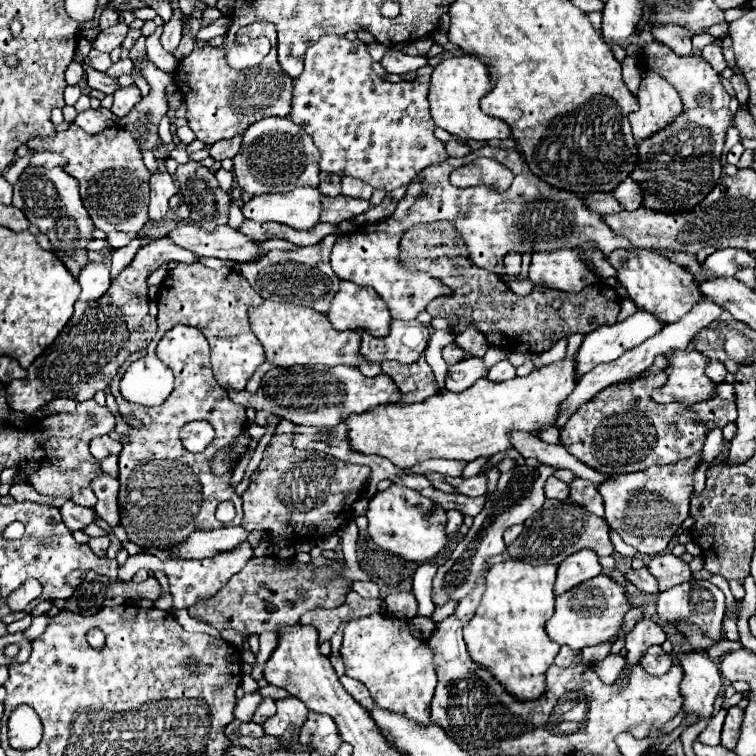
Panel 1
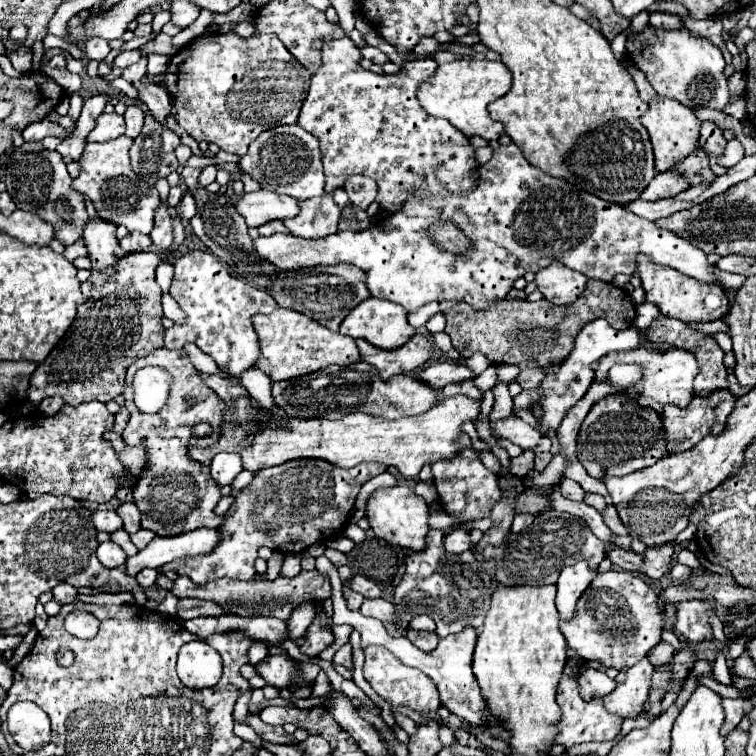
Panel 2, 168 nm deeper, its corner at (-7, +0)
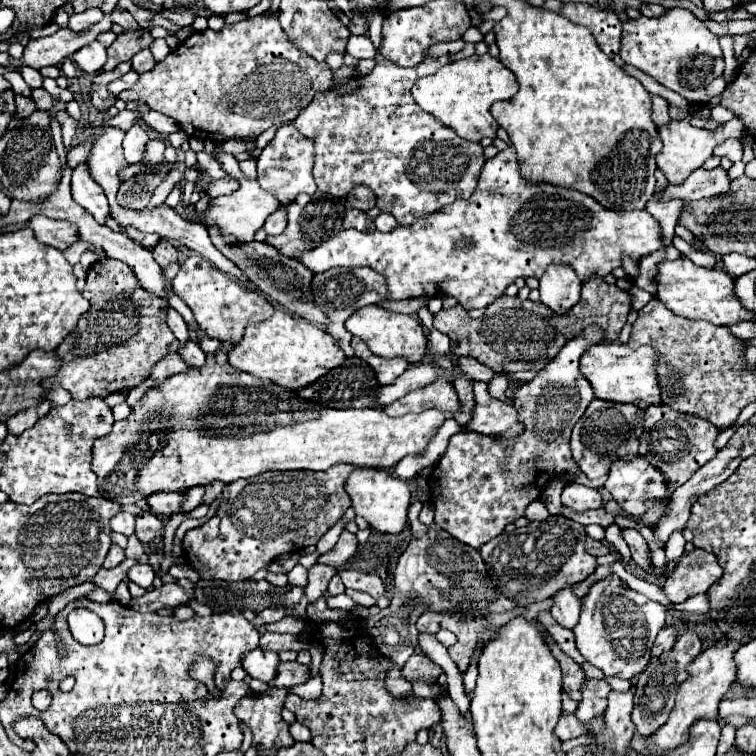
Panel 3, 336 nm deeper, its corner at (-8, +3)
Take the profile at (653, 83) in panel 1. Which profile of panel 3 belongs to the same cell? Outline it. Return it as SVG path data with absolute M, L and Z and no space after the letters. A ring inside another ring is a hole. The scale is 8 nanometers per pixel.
M672 118L666 126L660 126L658 132L660 132L660 140L662 140L664 146L662 146L660 154L656 156L656 162L658 162L658 168L664 172L664 176L668 178L668 182L684 182L684 178L692 170L700 168L712 156L716 146L720 146L728 138L738 138L738 136L748 134L748 130L746 130L746 126L744 126L744 122L740 118L734 118L734 120L718 126L714 132L694 128L688 118L680 118L680 120Z

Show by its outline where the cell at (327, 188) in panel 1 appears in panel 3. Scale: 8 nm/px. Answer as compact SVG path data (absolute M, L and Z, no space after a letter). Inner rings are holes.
M346 208L346 216L344 216L344 228L358 228L358 230L374 230L376 226L372 226L372 220L356 208Z

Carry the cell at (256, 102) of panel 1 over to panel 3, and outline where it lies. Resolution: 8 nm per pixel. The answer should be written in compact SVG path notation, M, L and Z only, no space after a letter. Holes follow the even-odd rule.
M256 16L242 20L238 24L226 24L222 30L214 32L210 28L202 32L190 34L176 50L172 50L162 62L154 66L154 70L140 74L138 82L124 90L120 98L128 100L142 100L152 110L158 110L178 122L178 126L188 134L200 140L212 142L226 142L226 140L252 140L266 132L276 124L292 122L300 106L304 108L316 92L332 86L332 72L322 62L308 58L302 50L296 50L284 30L274 16Z

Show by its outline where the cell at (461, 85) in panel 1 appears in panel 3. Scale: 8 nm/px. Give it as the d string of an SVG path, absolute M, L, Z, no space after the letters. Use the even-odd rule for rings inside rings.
M490 54L470 56L464 60L450 62L438 72L418 78L412 86L412 96L422 110L444 122L460 138L480 142L484 136L496 138L498 122L490 114L490 106L496 100L510 100L518 92L518 82L514 74L502 66L502 62Z

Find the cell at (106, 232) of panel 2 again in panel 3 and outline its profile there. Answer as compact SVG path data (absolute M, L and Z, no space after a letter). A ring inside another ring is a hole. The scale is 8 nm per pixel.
M80 164L74 168L72 174L72 198L94 216L98 224L106 224L106 218L110 216L108 210L108 198L102 192L102 188L88 176L88 166Z

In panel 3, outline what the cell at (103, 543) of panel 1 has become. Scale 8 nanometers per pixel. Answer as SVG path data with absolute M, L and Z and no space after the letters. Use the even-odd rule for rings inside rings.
M112 544L110 550L108 550L108 556L106 556L106 560L104 560L104 568L114 568L114 566L118 566L122 560L124 560L124 550L122 550L120 546Z

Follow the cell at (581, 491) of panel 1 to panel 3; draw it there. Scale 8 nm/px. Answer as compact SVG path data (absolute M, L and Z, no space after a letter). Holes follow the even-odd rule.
M624 528L624 530L622 530L622 536L624 536L624 540L626 540L628 546L630 546L632 560L634 560L640 568L644 568L646 572L654 572L652 562L646 560L648 546L646 546L646 540L642 538L642 534L640 534L638 530L634 530L634 528Z

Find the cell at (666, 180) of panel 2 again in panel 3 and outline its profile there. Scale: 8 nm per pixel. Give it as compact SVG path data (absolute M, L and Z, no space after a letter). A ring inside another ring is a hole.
M698 168L682 184L668 184L654 198L658 198L660 202L668 202L676 198L678 200L700 200L708 196L726 194L728 186L730 186L730 178L726 176L724 168L716 168L716 170Z

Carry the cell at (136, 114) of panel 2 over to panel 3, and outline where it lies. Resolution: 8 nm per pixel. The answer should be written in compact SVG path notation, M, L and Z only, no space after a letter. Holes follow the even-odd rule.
M140 120L132 126L132 130L126 132L124 138L124 158L128 164L136 164L142 158L144 146L148 142L148 132L146 132L146 124Z

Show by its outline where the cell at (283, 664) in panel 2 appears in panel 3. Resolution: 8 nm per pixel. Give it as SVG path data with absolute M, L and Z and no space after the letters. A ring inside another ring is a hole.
M256 648L256 650L252 650L252 654L244 656L242 668L252 678L258 678L262 682L270 682L276 678L278 664L280 664L280 658L276 652L262 652L260 648Z

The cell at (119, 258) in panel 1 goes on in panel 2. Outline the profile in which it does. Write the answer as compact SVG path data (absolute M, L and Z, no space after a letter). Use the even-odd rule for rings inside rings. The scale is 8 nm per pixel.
M127 233L119 243L127 251L145 251L145 247L151 247L149 235L141 235L141 233Z

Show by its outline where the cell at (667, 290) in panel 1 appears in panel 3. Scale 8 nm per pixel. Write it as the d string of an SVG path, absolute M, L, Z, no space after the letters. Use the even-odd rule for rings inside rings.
M688 258L678 260L662 260L658 264L656 274L656 298L664 302L674 314L690 318L690 320L708 320L718 326L730 326L742 320L754 320L752 312L740 308L740 302L736 302L734 296L734 278L730 274L724 274L724 270L714 268L700 268Z

